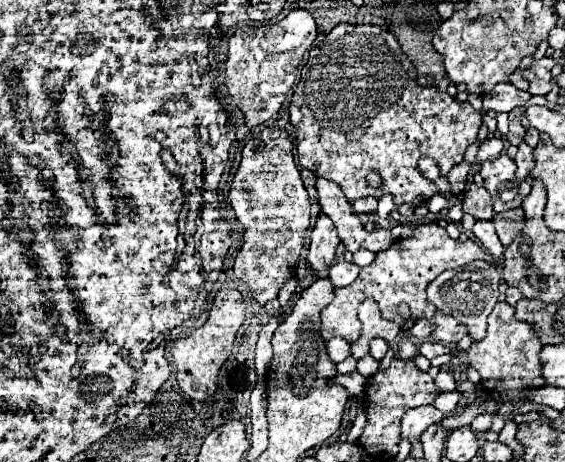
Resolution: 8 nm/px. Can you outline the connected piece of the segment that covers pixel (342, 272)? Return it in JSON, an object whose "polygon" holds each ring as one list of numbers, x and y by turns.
{"polygon":[[338,262,330,268,330,280,334,286,348,286,352,284,360,274,360,266,352,262]]}

